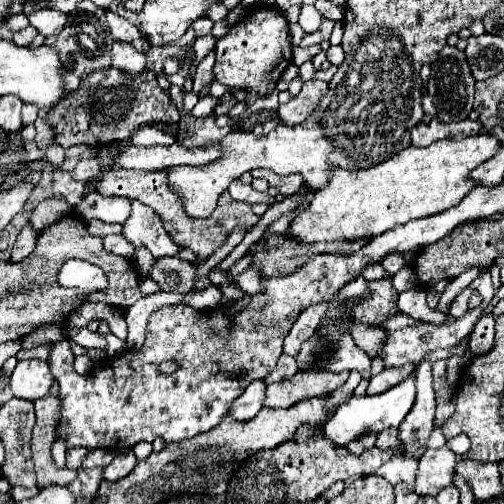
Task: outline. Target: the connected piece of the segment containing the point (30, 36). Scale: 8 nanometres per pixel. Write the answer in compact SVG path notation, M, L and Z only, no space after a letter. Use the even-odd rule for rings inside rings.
M27 27L27 29L23 29L23 31L13 33L13 41L15 41L17 45L29 45L29 43L35 39L35 35L37 35L37 31L35 31L33 27Z

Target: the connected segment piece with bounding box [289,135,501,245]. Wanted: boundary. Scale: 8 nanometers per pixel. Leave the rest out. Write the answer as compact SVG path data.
M475 135L465 139L443 139L429 147L407 147L395 157L359 171L331 167L329 183L317 189L303 211L297 211L289 223L289 235L305 245L313 243L347 243L381 235L395 225L411 219L437 215L447 207L455 207L475 187L467 175L491 159L499 141L495 135Z

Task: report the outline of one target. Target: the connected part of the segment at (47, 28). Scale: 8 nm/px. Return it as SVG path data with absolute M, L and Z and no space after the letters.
M43 9L35 11L35 15L27 15L27 19L43 37L49 37L49 35L59 35L59 31L63 31L67 23L67 13Z

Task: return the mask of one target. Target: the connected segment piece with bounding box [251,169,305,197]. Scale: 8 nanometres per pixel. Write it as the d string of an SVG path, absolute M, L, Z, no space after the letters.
M253 169L251 175L265 179L271 187L277 187L277 189L281 191L281 195L285 195L285 197L295 195L295 193L299 191L299 187L305 183L303 177L297 175L297 173L283 177L283 175L277 175L277 173L273 173L273 171L267 171L267 169Z

